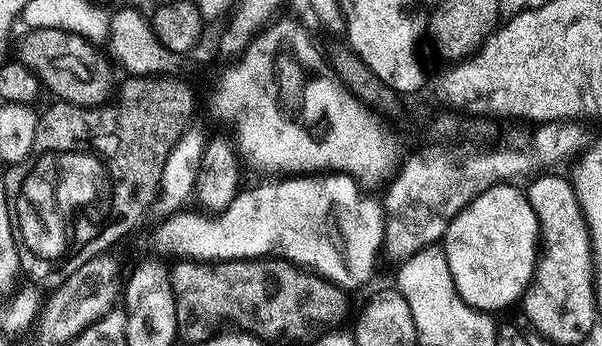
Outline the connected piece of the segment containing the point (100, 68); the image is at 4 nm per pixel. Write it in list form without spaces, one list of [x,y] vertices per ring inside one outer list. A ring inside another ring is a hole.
[[[29,29],[21,45],[19,61],[37,77],[44,88],[54,93],[58,102],[72,105],[104,104],[115,89],[113,73],[98,46],[86,37],[62,29]],[[110,92],[110,93],[109,93]]]

